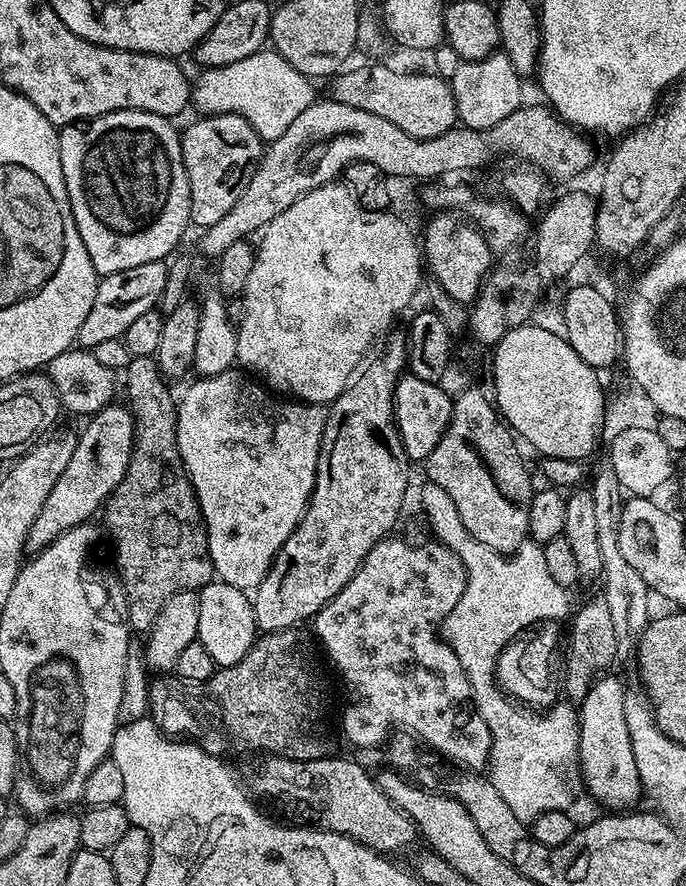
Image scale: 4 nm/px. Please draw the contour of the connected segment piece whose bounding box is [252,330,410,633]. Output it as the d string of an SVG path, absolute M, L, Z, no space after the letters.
M393 330L388 333L387 340L384 341L384 351L380 353L378 359L370 365L366 370L366 374L356 376L352 383L348 385L346 391L332 401L328 408L328 417L326 418L326 430L322 434L322 446L318 454L318 470L316 471L316 489L312 492L312 497L308 503L308 509L304 512L304 517L298 522L298 526L294 530L294 534L290 534L290 538L286 538L286 542L282 546L280 553L274 558L274 562L270 566L270 570L266 574L266 578L262 578L262 582L254 589L254 599L252 600L252 609L256 615L256 627L261 633L265 632L283 632L285 630L295 629L296 624L311 621L316 613L320 611L322 606L326 606L326 602L330 602L340 593L342 586L346 586L346 582L350 582L350 578L354 578L354 574L358 570L358 566L362 566L362 562L366 558L366 554L370 554L370 550L380 540L385 539L389 535L388 532L396 524L396 519L400 516L400 507L404 504L404 495L408 492L408 467L410 461L406 450L402 446L402 438L400 431L396 429L396 387L401 376L405 375L408 366L408 334L404 330Z

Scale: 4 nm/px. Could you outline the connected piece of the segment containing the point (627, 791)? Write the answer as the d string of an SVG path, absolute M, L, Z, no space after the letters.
M612 675L597 676L579 707L578 761L584 784L594 799L601 800L608 810L628 810L636 799L641 799L642 789L634 762L634 746L630 746L630 730L626 730L626 684Z

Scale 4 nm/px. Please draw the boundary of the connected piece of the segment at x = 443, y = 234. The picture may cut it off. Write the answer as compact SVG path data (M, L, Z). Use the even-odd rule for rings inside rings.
M440 210L435 214L437 216L425 226L424 236L422 232L423 261L427 271L428 268L432 271L431 279L438 281L450 298L458 298L458 302L471 305L494 267L492 247L480 229L463 215L452 210Z

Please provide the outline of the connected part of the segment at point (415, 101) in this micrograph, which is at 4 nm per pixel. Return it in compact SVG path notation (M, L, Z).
M372 62L370 66L358 66L352 70L345 69L331 79L329 97L343 105L352 106L358 110L367 110L370 114L386 118L396 126L405 130L406 134L413 134L416 138L434 138L440 134L448 133L459 121L457 102L451 83L434 74L416 74L414 72L400 72L384 64Z

